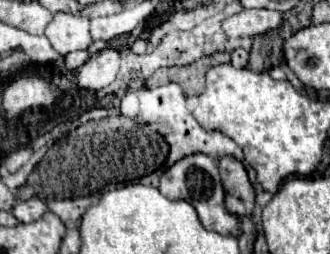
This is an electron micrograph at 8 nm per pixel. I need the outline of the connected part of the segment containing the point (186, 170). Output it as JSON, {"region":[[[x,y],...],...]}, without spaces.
{"region":[[[196,153],[196,155],[184,157],[178,163],[174,163],[168,171],[162,173],[160,191],[168,199],[184,199],[184,201],[192,203],[194,209],[198,211],[198,217],[200,217],[202,225],[208,231],[216,231],[220,235],[238,235],[240,219],[226,213],[226,209],[224,209],[224,189],[222,189],[220,173],[218,173],[218,163],[214,159],[210,159],[208,155]]]}

